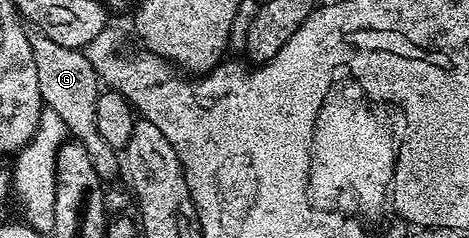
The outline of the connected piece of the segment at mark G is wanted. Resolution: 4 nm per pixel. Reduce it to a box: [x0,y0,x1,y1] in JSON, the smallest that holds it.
[29,31,124,182]

